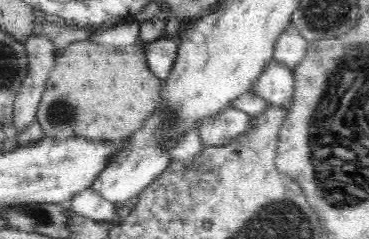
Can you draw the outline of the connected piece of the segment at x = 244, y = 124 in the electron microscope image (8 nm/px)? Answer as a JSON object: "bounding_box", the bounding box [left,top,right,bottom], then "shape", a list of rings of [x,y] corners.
{"bounding_box":[197,106,256,146],"shape":[[[233,106],[207,117],[197,126],[202,142],[206,146],[225,146],[239,135],[256,125],[255,115],[249,115]]]}

